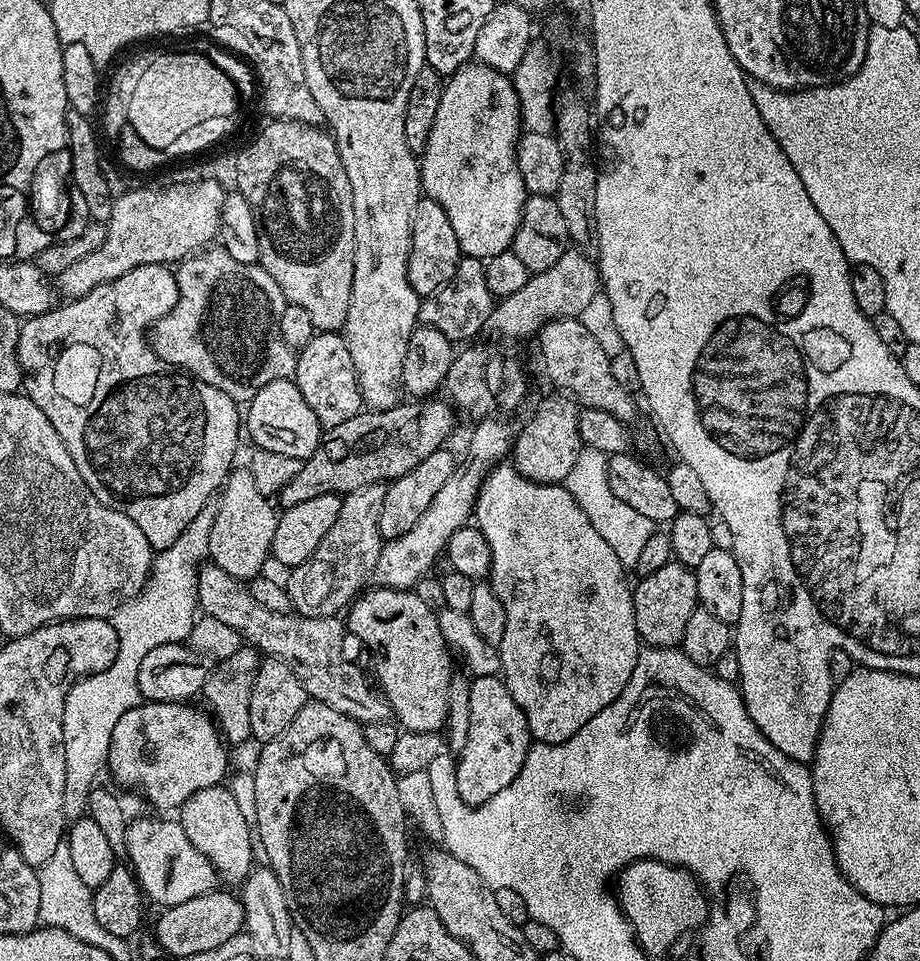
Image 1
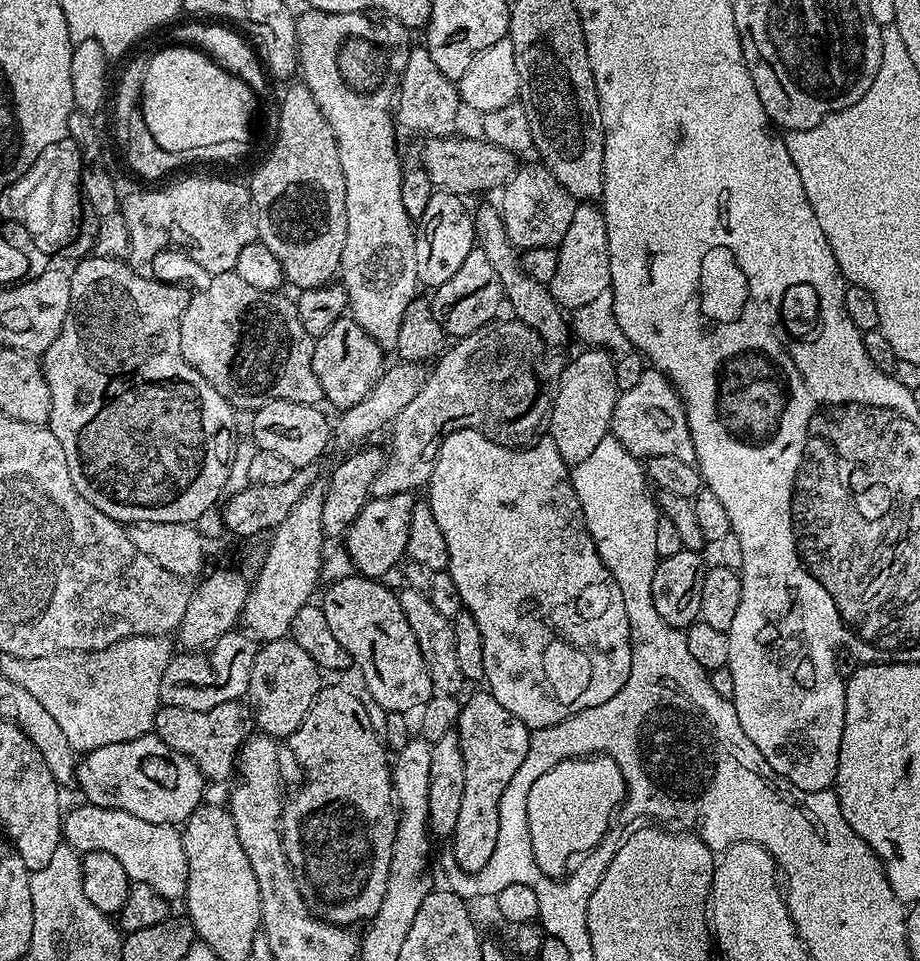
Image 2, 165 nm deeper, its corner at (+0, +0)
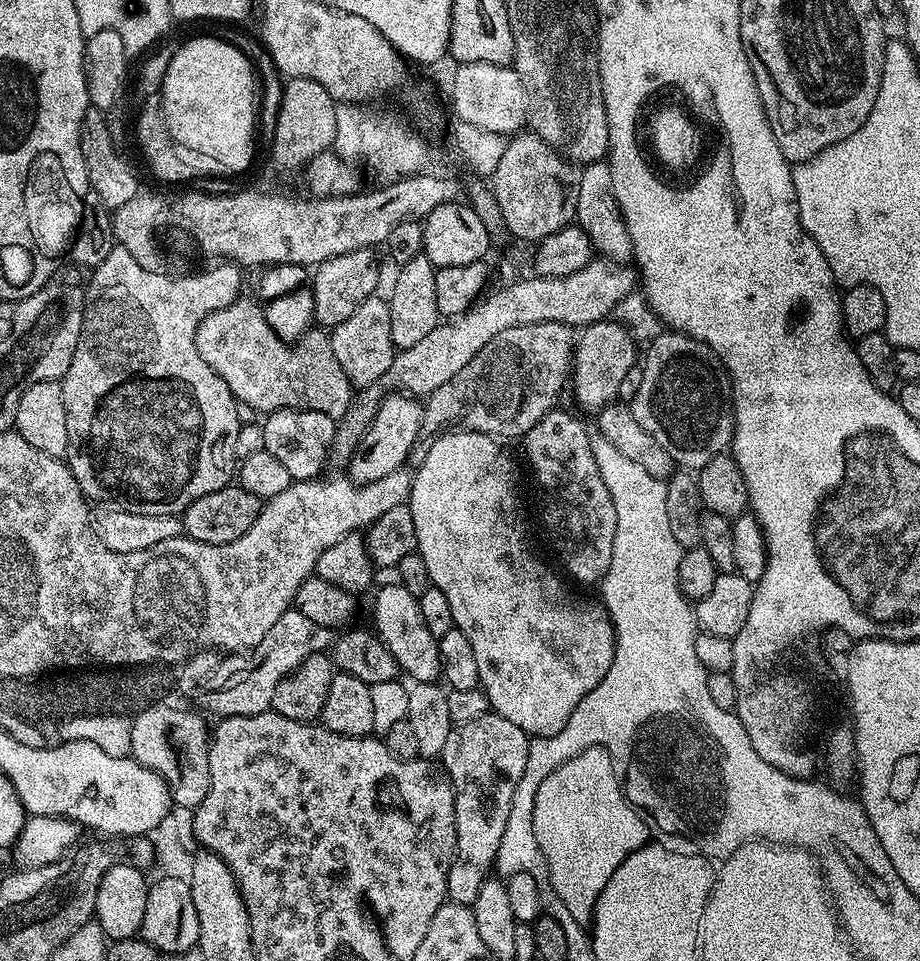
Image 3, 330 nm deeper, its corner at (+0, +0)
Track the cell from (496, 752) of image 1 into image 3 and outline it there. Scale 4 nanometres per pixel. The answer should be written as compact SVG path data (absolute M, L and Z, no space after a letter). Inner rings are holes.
M495 714L474 718L474 722L457 724L453 727L450 738L446 738L442 767L452 783L456 819L456 856L450 866L447 894L447 899L453 904L471 906L474 898L478 898L478 890L482 890L482 882L486 882L493 875L498 846L502 846L502 833L505 832L506 822L510 819L510 802L514 802L514 786L518 786L522 770L526 770L529 739L528 733L514 726L514 722L506 722L506 718Z

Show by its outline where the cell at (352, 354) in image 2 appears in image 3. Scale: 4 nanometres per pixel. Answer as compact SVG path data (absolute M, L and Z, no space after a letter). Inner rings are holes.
M377 294L366 298L346 322L337 324L331 329L334 358L338 358L338 366L346 370L346 378L352 383L353 389L363 390L371 384L377 384L390 370L390 362L394 362L397 349L390 338L390 306L383 295Z

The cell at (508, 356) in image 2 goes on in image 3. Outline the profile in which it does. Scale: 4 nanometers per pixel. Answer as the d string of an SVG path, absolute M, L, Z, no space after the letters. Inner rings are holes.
M542 322L530 326L514 326L514 330L502 330L498 338L490 338L450 382L442 382L438 390L434 390L423 401L422 430L418 430L418 438L412 447L410 457L413 465L420 465L426 458L430 446L437 436L443 436L453 430L481 432L484 436L501 438L500 436L516 436L522 438L547 412L553 411L560 400L560 391L565 391L570 380L572 361L574 359L574 332L566 324L558 322Z

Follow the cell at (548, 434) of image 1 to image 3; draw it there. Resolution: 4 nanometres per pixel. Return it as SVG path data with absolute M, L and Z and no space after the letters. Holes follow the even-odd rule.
M615 318L599 320L589 324L579 333L574 344L574 359L570 373L570 392L584 408L599 410L613 403L620 395L622 381L632 368L637 367L636 347L638 341L632 335L632 329Z

